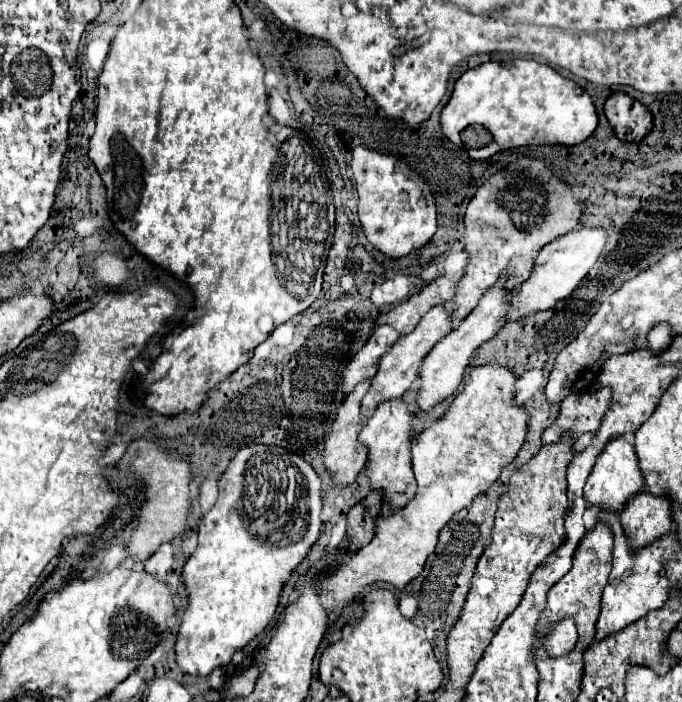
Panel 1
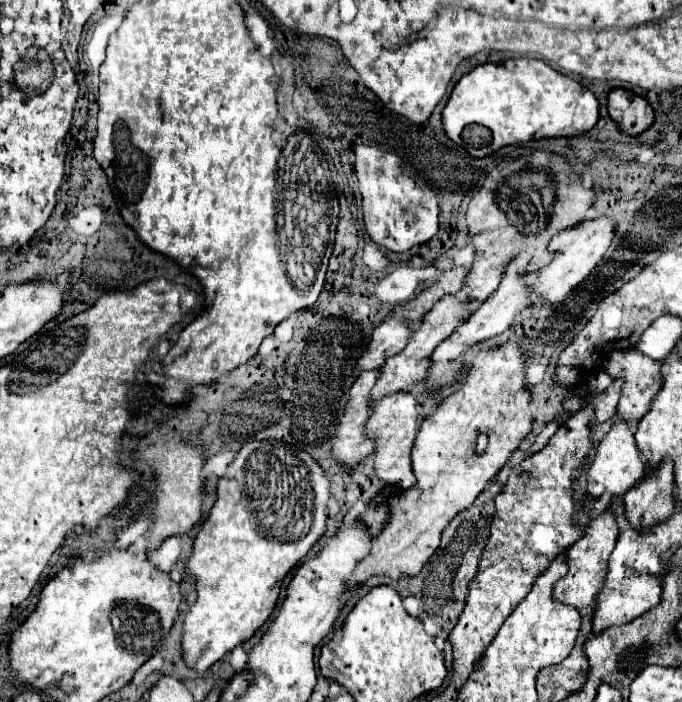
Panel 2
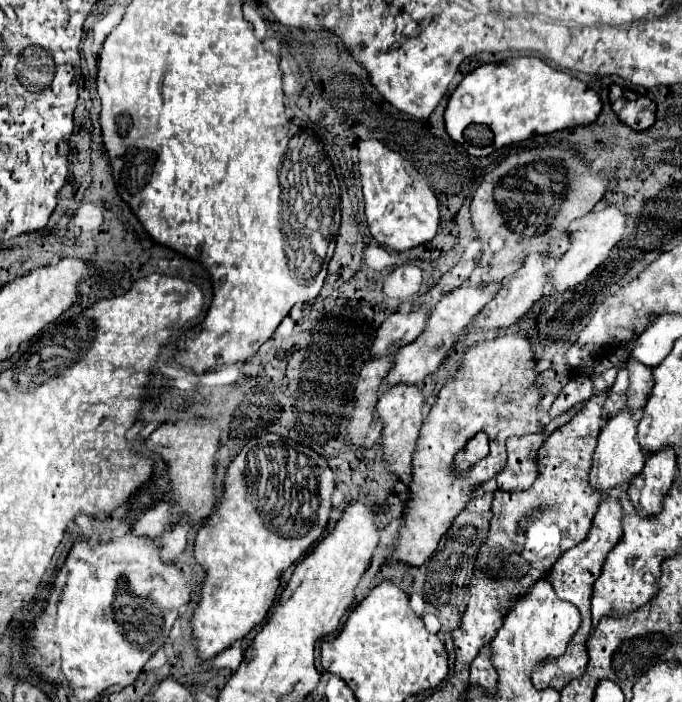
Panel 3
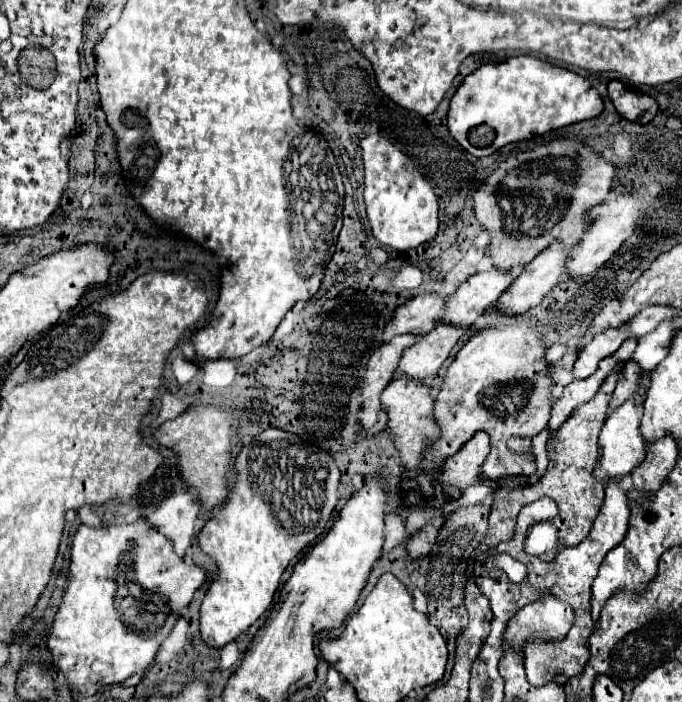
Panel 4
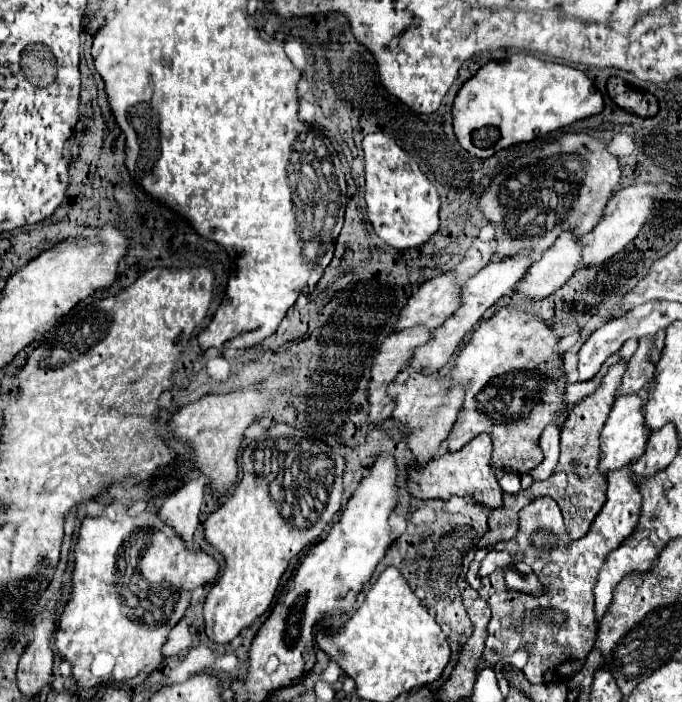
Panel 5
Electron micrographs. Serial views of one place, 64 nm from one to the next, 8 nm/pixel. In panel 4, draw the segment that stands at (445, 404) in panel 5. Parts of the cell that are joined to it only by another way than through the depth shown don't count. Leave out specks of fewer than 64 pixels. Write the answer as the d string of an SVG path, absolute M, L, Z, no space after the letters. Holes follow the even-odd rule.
M402 376L398 380L392 380L386 386L380 400L388 414L388 432L392 434L394 448L398 450L400 466L406 468L408 472L414 472L422 460L422 452L434 438L438 438L438 432L440 432L438 424L434 422L434 416L432 416L434 402L430 398L430 388L426 388L424 384L420 384L416 380Z

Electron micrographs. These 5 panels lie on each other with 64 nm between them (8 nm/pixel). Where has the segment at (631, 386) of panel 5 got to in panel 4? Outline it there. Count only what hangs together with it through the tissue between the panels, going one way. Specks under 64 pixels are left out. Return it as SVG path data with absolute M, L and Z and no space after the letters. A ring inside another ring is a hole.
M626 362L624 368L620 370L620 378L616 384L616 390L610 400L610 412L620 406L620 402L626 402L632 398L638 390L638 380L640 380L640 366L636 362Z

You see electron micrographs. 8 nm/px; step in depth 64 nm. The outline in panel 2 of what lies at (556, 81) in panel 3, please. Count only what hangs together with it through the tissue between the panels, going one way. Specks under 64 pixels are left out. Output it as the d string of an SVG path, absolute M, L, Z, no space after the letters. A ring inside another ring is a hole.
M518 58L504 64L482 64L464 74L454 86L452 96L442 110L442 126L450 140L464 146L470 156L484 158L502 146L522 144L540 138L574 138L590 132L598 122L596 96L580 86L576 80L552 70L548 64L536 58Z

